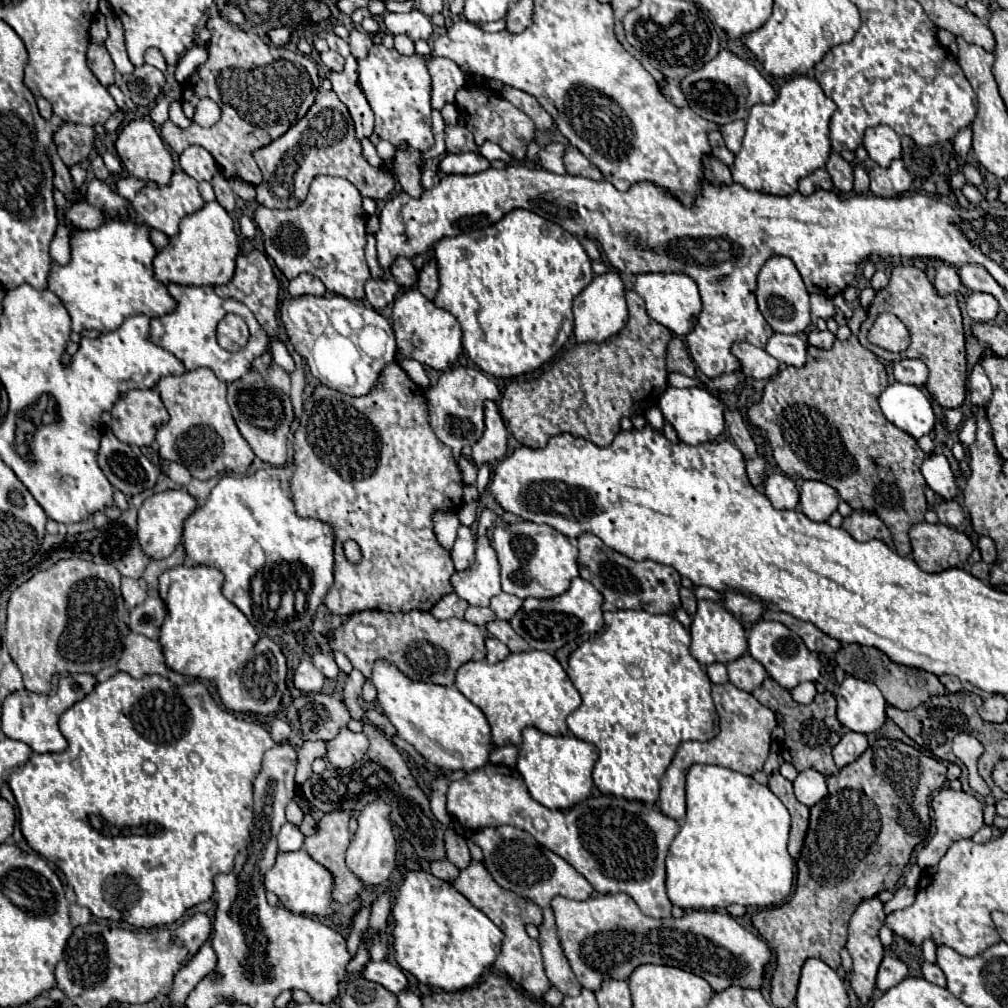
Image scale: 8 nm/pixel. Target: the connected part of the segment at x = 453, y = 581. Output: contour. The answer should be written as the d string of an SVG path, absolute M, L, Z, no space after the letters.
M478 527L474 565L450 577L450 585L454 593L460 599L468 601L468 605L476 605L476 607L488 607L490 599L500 593L498 559L490 545L490 539L484 533L486 529Z

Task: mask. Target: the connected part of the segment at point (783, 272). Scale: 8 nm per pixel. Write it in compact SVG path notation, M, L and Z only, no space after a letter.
M782 255L770 257L758 273L758 307L776 333L804 333L810 325L810 301L796 265Z

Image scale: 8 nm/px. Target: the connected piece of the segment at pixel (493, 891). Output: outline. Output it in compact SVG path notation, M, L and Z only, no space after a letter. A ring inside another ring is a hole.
M472 861L470 867L462 869L460 877L452 885L474 907L478 907L488 919L492 919L504 931L506 937L504 937L504 943L502 943L502 951L500 951L500 955L498 955L498 959L494 963L496 971L504 973L520 989L524 989L530 995L542 999L544 993L552 987L552 983L550 983L550 979L544 973L544 961L542 961L538 939L532 939L526 933L526 925L536 925L536 927L542 925L542 909L536 903L532 903L530 899L520 897L520 895L516 895L516 893L500 887L480 861Z

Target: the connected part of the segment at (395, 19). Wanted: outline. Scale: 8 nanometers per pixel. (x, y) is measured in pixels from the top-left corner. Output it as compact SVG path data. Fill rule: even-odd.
M412 9L410 13L398 15L398 13L384 13L384 25L394 35L408 35L412 41L424 39L428 41L432 35L432 21L428 15L424 15L418 9Z

